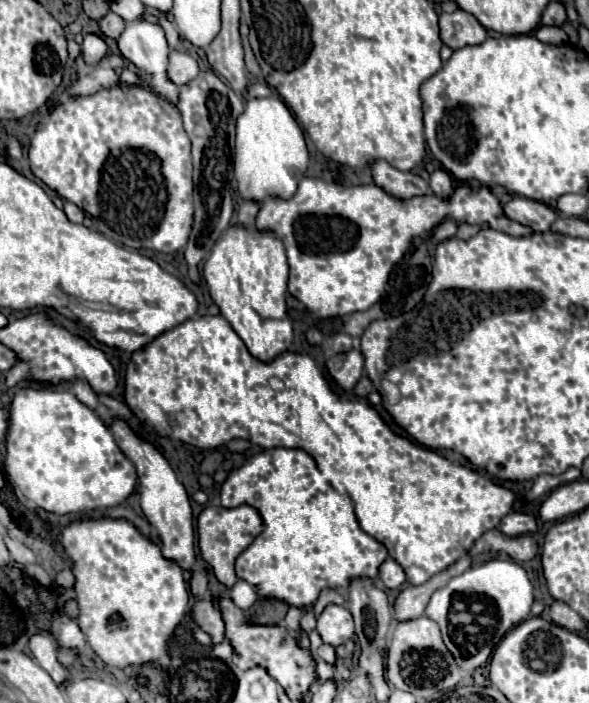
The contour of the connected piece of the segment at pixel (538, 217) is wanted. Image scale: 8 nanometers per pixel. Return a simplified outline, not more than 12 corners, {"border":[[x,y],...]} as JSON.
{"border":[[514,196],[502,210],[510,220],[534,232],[550,230],[552,208]]}

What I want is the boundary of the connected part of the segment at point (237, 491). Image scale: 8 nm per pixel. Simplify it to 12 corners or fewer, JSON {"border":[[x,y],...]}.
{"border":[[304,450],[222,484],[264,530],[236,558],[260,600],[302,610],[380,578],[386,548]]}

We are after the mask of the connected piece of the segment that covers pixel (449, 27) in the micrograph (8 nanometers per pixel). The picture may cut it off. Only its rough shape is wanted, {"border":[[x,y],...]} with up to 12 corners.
{"border":[[460,8],[440,14],[442,42],[452,50],[484,42],[486,30]]}

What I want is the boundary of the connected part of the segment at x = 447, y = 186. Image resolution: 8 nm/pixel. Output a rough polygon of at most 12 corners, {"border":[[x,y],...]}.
{"border":[[444,170],[430,176],[430,188],[438,198],[452,196],[452,180]]}

